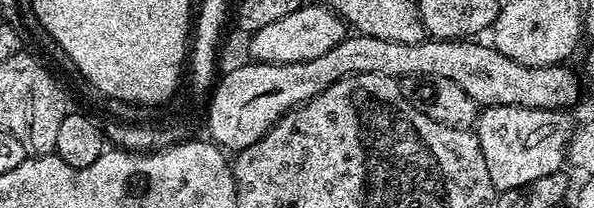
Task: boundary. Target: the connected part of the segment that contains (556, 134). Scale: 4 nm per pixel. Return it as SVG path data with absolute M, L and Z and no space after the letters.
M502 104L482 107L475 121L475 131L483 158L487 158L493 187L502 190L523 186L544 175L562 171L567 160L569 139L575 131L575 123L569 114L568 111L552 108Z

